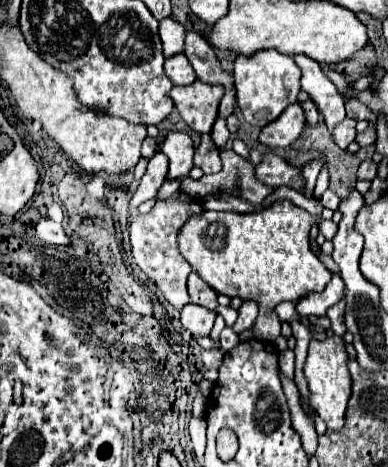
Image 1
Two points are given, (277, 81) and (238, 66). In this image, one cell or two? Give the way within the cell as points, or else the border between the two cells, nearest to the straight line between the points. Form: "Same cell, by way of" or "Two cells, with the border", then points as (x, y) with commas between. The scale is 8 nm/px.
Same cell, by way of (276, 87), (251, 69)

